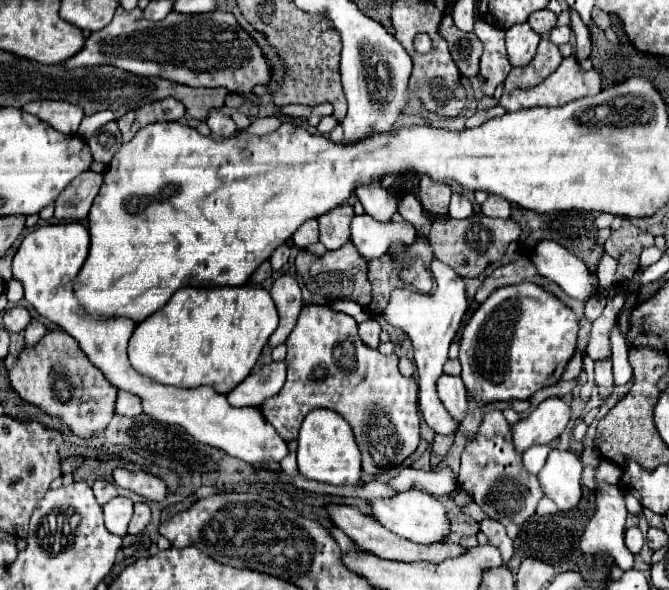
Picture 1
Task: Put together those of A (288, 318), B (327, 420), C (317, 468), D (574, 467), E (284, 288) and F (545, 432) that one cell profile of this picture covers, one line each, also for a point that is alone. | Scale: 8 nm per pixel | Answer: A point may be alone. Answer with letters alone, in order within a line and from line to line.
A E
B C
D
F

